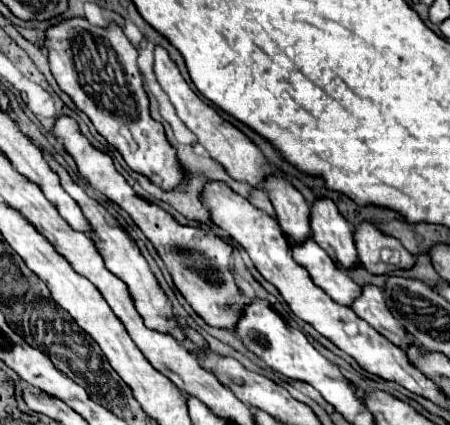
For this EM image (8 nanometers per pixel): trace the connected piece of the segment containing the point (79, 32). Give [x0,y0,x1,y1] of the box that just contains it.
[45,17,185,191]

